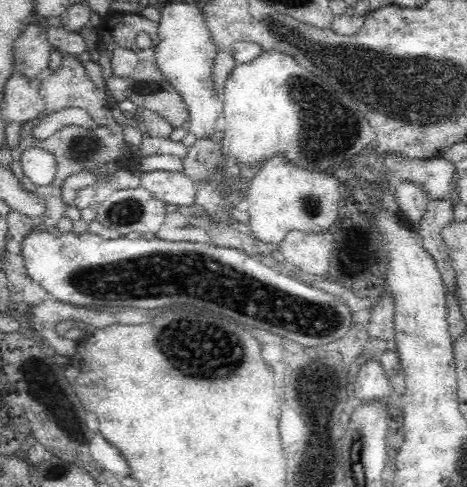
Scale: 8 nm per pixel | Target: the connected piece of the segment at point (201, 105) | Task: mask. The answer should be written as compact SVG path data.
M166 1L160 8L161 20L157 23L158 46L154 46L157 64L161 74L170 83L185 102L189 112L190 131L196 139L206 139L216 134L221 125L220 114L223 110L223 92L216 89L214 81L214 60L218 49L213 44L213 36L199 5L185 2Z

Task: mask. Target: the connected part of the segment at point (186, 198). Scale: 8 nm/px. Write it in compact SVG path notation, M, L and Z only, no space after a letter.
M153 170L141 172L141 187L146 188L166 206L192 206L196 204L198 185L184 172Z

